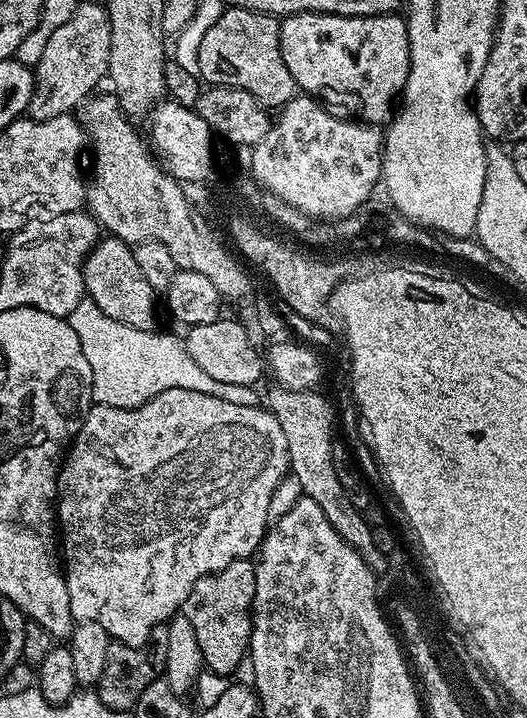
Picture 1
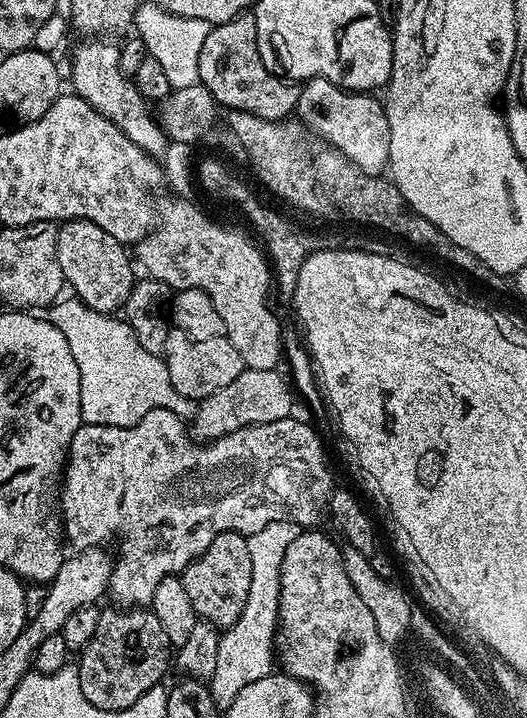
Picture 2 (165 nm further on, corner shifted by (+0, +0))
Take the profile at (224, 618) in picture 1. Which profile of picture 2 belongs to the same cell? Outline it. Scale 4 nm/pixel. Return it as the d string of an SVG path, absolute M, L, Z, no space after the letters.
M223 532L214 538L214 542L210 542L198 559L184 568L180 581L182 586L186 586L190 606L194 606L197 617L223 630L234 626L234 622L242 616L246 597L250 595L250 573L248 537L240 532Z

